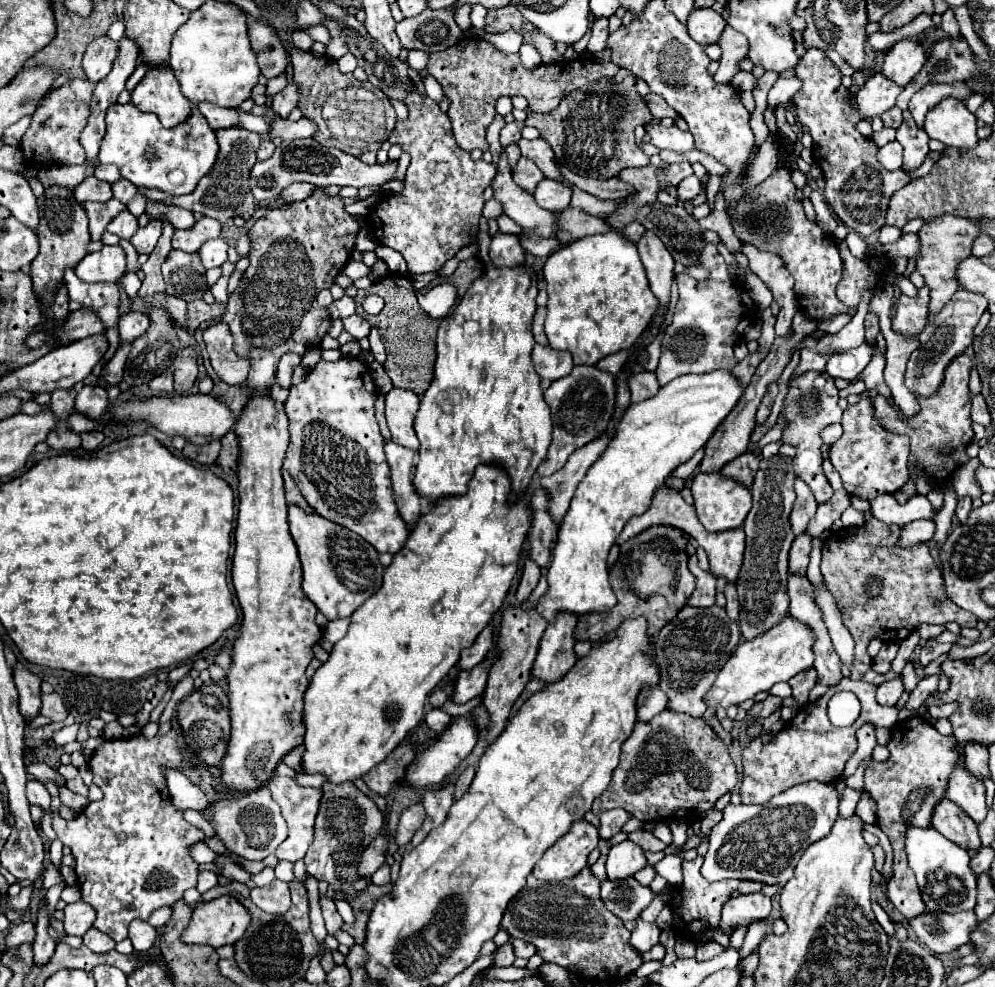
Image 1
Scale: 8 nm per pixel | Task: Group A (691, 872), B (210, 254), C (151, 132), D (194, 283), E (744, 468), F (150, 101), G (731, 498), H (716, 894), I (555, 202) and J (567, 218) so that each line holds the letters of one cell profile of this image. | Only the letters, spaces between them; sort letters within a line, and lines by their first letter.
A H
B
C
D
E
F
G
I
J

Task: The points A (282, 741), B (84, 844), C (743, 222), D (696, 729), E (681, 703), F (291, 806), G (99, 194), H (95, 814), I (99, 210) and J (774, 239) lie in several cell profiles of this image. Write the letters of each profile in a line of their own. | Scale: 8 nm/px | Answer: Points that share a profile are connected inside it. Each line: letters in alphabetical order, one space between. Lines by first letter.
A
B H
C J
D
E
F
G
I

